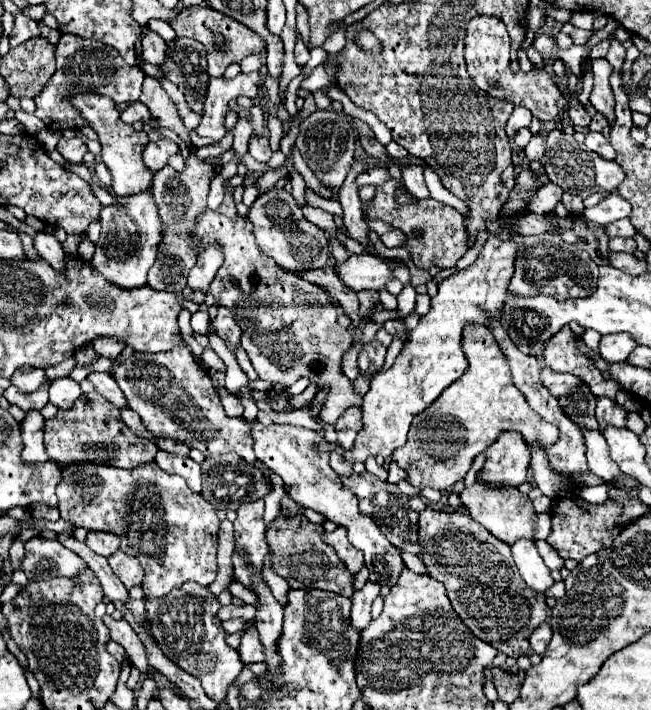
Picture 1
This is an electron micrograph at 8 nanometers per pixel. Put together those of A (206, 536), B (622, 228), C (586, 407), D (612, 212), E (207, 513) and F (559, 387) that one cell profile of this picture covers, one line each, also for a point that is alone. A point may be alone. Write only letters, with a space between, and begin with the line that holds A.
A E
B
C F
D

